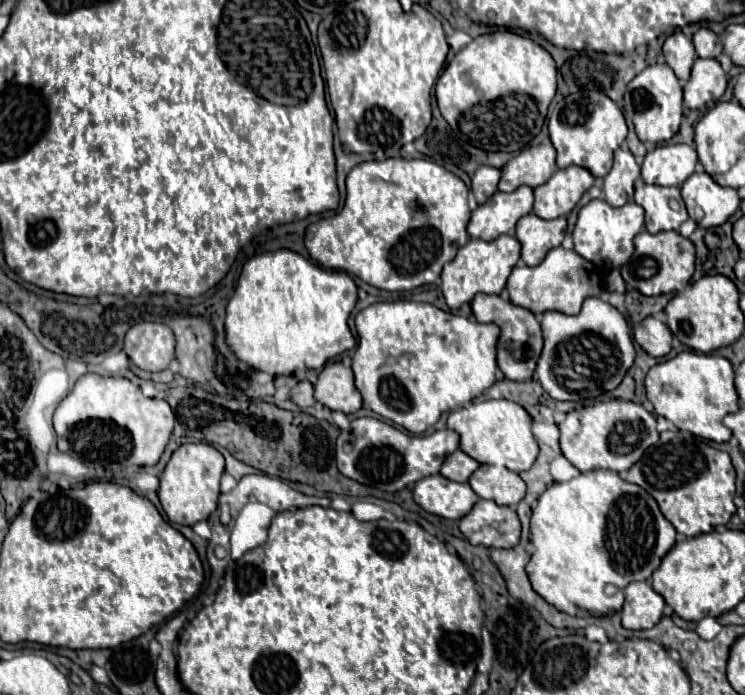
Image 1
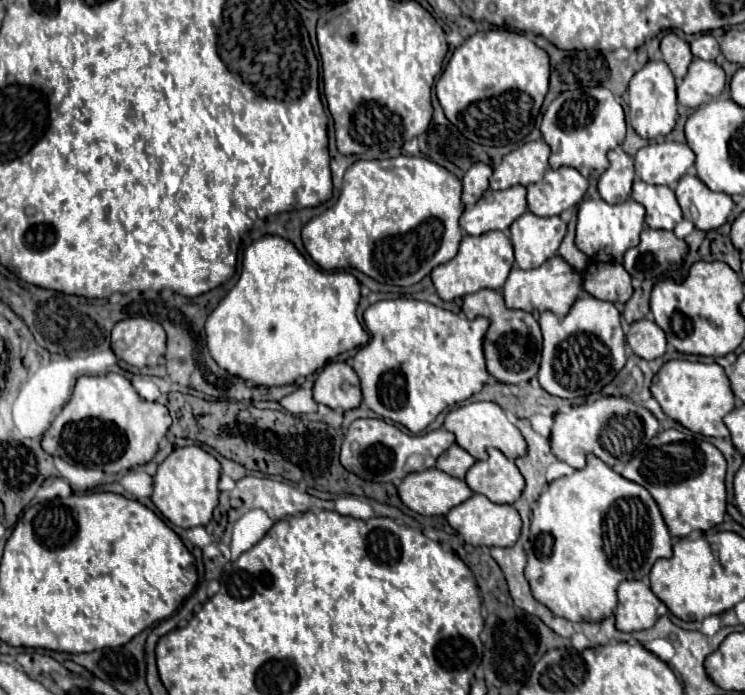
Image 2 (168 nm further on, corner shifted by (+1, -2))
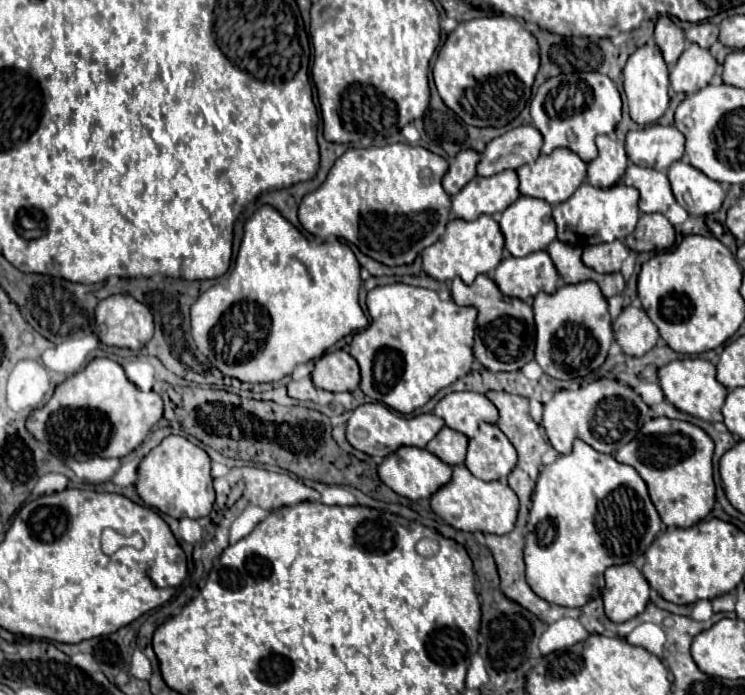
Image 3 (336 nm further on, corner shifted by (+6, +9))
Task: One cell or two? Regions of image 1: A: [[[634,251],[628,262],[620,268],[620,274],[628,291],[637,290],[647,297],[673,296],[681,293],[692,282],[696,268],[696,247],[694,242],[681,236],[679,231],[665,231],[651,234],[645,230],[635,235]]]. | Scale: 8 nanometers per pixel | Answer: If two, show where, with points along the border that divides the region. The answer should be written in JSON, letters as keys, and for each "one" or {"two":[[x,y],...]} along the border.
{"A":"one"}

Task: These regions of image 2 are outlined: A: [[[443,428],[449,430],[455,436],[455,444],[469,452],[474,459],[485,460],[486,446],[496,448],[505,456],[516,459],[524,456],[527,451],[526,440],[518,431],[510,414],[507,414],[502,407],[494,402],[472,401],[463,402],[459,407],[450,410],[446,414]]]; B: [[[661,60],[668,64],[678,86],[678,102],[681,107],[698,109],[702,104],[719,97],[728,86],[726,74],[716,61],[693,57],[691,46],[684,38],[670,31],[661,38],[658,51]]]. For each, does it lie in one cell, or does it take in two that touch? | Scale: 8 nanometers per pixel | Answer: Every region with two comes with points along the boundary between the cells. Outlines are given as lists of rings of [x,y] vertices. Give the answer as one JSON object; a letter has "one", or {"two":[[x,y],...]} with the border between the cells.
{"A":"one","B":{"two":[[693,57],[687,71],[679,85]]}}

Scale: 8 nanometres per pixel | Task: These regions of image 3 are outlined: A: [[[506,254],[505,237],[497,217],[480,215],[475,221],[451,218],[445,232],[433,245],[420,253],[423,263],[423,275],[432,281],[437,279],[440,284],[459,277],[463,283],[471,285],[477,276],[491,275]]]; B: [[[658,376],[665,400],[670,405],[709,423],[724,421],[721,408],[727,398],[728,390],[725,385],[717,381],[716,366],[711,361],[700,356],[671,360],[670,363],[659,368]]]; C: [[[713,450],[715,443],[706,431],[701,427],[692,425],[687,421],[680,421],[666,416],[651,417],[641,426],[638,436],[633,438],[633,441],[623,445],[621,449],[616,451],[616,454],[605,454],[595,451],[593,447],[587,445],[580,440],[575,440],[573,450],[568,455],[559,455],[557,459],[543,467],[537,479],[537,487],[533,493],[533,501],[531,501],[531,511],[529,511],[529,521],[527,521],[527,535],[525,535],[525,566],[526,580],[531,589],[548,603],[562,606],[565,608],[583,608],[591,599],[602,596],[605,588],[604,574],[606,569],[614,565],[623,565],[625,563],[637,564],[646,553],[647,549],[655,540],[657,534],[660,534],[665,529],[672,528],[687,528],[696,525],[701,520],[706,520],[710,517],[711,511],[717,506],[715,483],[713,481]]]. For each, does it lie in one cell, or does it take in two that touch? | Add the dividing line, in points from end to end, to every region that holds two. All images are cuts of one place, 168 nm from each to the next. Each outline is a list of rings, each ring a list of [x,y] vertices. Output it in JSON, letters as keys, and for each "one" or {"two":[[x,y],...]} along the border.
{"A":"one","B":"one","C":{"two":[[613,455],[617,461],[628,464],[641,477],[663,527]]}}

